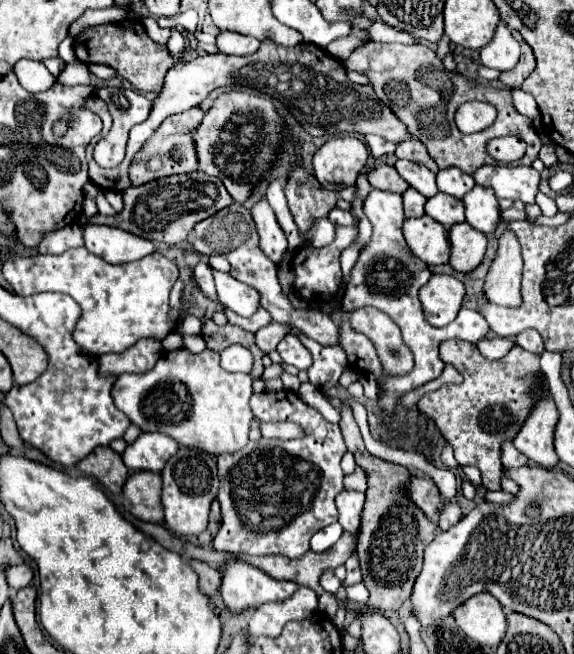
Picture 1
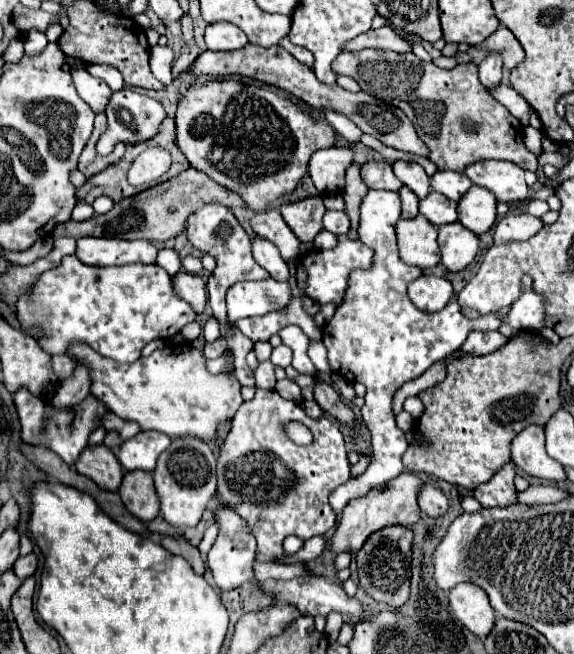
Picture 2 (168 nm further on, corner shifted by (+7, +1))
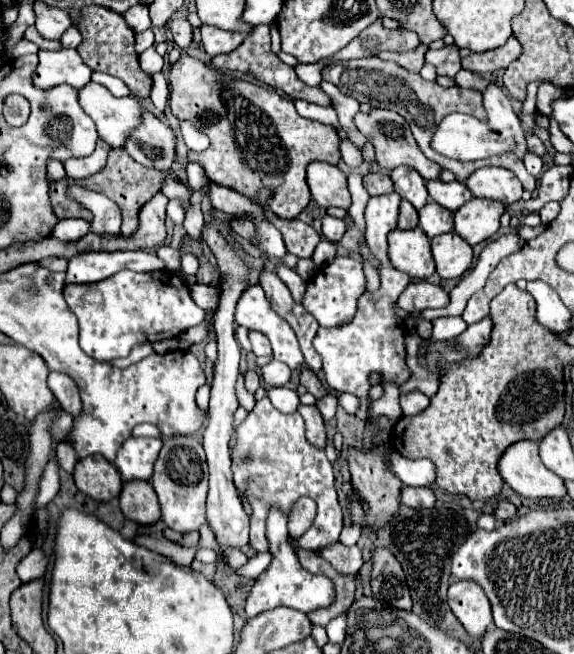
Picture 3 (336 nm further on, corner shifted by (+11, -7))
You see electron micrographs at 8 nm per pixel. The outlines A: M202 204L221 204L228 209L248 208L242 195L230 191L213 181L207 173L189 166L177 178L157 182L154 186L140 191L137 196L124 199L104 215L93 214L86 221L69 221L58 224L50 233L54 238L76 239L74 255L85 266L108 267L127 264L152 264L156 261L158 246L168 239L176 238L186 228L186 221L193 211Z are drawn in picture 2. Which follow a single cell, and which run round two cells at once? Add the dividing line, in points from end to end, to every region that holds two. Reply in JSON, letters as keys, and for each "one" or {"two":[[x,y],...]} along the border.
{"A":{"two":[[76,240],[85,236],[115,237],[143,239],[158,245]]}}

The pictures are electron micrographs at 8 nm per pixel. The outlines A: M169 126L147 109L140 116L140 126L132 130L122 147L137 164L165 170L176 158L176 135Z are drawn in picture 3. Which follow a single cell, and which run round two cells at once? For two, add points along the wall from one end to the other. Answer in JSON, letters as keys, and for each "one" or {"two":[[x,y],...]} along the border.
{"A":"one"}

